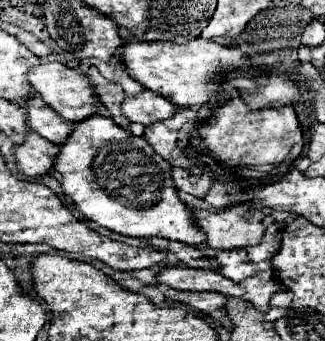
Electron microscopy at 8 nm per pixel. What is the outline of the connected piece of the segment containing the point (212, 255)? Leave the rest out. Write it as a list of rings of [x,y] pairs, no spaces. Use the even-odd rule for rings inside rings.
[[[198,247],[198,249],[202,251],[204,257],[218,263],[218,267],[214,269],[216,273],[220,273],[236,283],[240,279],[246,279],[246,277],[252,277],[254,273],[258,273],[256,265],[248,261],[244,249],[232,249],[232,251],[218,251],[218,249],[210,249],[210,247]]]

